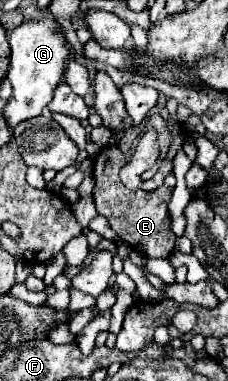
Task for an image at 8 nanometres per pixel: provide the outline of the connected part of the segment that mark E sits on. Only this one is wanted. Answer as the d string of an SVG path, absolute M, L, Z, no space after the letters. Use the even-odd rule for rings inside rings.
M118 146L104 148L96 158L96 164L94 164L96 210L98 214L106 216L106 220L110 222L110 228L118 234L122 242L136 248L148 258L168 258L176 246L176 234L172 232L170 214L168 214L168 200L170 200L172 188L162 186L162 190L154 190L154 192L128 190L118 178L118 170L124 164L124 160L126 160L126 154L122 154Z

